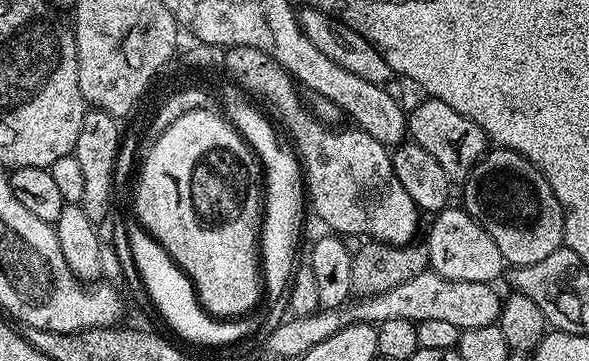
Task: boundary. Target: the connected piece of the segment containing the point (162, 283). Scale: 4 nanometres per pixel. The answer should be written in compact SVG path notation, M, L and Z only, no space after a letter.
M139 219L132 221L124 228L124 236L128 239L128 252L132 255L132 264L148 291L154 307L160 311L160 316L181 336L192 344L212 344L215 340L244 340L256 328L255 315L248 314L243 318L217 318L200 304L196 297L190 278L180 265L170 258L170 254L157 240L144 229Z

